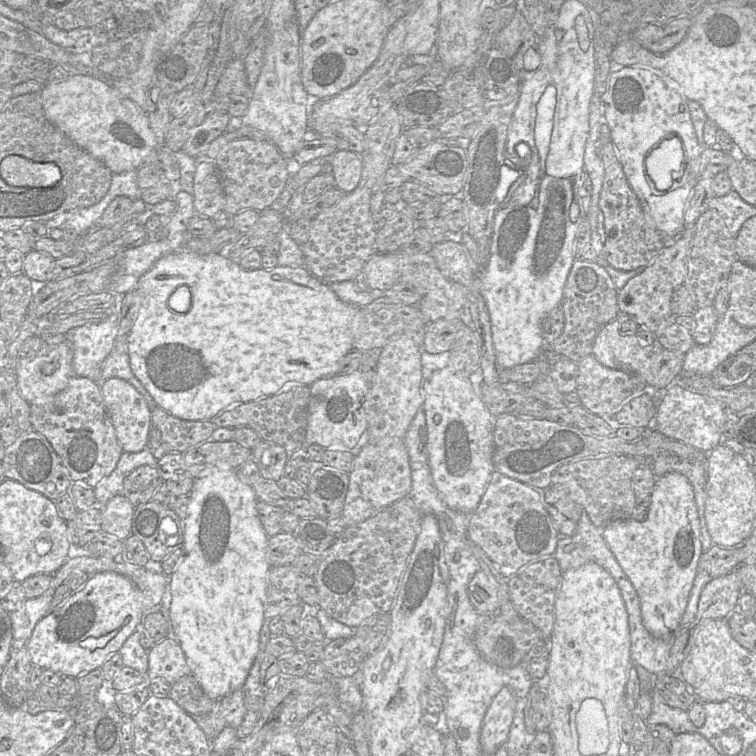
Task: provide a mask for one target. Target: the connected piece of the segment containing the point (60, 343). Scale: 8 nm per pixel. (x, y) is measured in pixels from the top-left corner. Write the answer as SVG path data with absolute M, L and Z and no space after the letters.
M41 337L45 340L45 347L34 357L18 358L15 374L19 393L22 398L29 404L45 404L50 401L56 394L61 392L73 376L72 359L73 352L64 337Z

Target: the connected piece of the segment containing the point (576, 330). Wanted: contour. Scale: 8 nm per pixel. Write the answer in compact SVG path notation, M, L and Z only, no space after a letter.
M575 259L569 271L560 304L564 314L563 331L547 347L555 354L564 356L575 363L590 355L597 334L618 316L617 293L618 290L602 266L596 262Z

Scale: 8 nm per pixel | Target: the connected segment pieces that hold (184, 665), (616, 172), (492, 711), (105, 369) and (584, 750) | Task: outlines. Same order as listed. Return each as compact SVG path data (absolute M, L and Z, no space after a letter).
M173 634L154 644L148 651L147 680L161 678L169 684L190 675L186 656Z
M612 141L602 147L601 160L604 179L599 198L600 215L597 231L603 244L605 259L610 266L621 271L646 267L669 242L644 212L638 198L631 189L618 159Z
M503 687L493 698L483 719L480 744L485 754L493 754L504 746L514 719L516 697Z
M115 341L111 352L101 365L102 381L115 377L123 379L134 386L136 390L144 397L151 410L158 407L154 399L144 388L141 382L135 377L131 370L127 341Z
M595 698L582 702L576 714L579 750L583 755L605 751L609 742L609 726L602 703Z

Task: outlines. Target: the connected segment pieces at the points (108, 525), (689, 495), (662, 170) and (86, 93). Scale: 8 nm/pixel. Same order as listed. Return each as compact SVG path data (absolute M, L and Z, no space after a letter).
M123 494L116 495L109 499L104 505L99 505L102 509L102 528L105 533L116 536L124 541L132 531L132 518L135 507Z
M681 473L658 477L650 497L643 522L613 520L602 528L602 536L639 597L645 628L654 637L671 639L679 629L703 553L699 519L692 485Z
M670 136L647 154L644 160L645 173L657 191L667 192L673 181L683 175L683 161L684 151L680 139Z
M71 74L64 80L46 82L40 95L47 120L79 148L101 161L112 174L119 174L138 170L154 151L156 140L150 127L148 114L115 89L111 80L90 74Z

